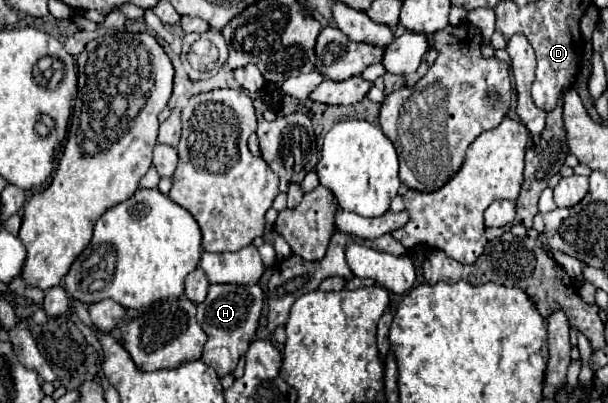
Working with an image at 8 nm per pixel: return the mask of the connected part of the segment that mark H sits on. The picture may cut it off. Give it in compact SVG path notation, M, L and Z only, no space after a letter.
M211 285L207 299L197 305L197 321L207 333L201 361L217 371L219 377L231 375L239 359L247 353L259 327L263 311L263 289L259 285Z

